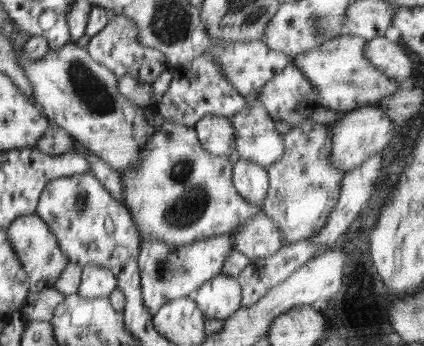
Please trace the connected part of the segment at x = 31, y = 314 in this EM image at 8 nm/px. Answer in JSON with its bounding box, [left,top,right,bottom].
[19,287,66,326]

